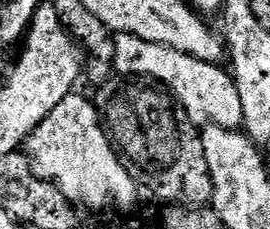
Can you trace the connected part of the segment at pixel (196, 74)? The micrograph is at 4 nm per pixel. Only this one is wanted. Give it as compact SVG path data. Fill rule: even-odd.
M117 33L112 40L114 42L114 68L120 74L140 74L150 76L166 84L173 92L171 95L175 101L184 108L189 120L198 125L198 128L207 125L220 126L224 128L239 129L243 125L243 110L237 87L231 75L219 65L208 64L188 54L180 53L166 45L150 43L136 37L133 34Z

